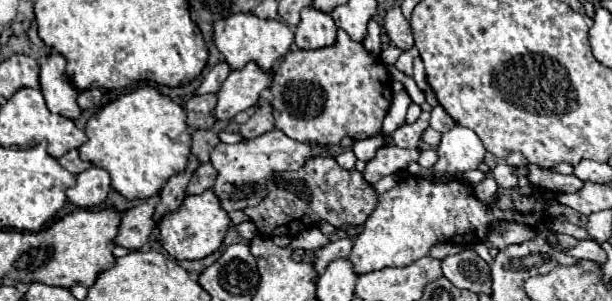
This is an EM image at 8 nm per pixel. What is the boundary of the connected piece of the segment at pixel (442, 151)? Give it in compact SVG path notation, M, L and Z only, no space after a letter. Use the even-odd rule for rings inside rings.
M456 125L454 129L442 135L438 145L438 161L432 169L422 169L418 163L410 163L407 171L410 175L434 179L434 181L452 181L462 179L470 169L478 169L486 155L478 135L466 127Z

